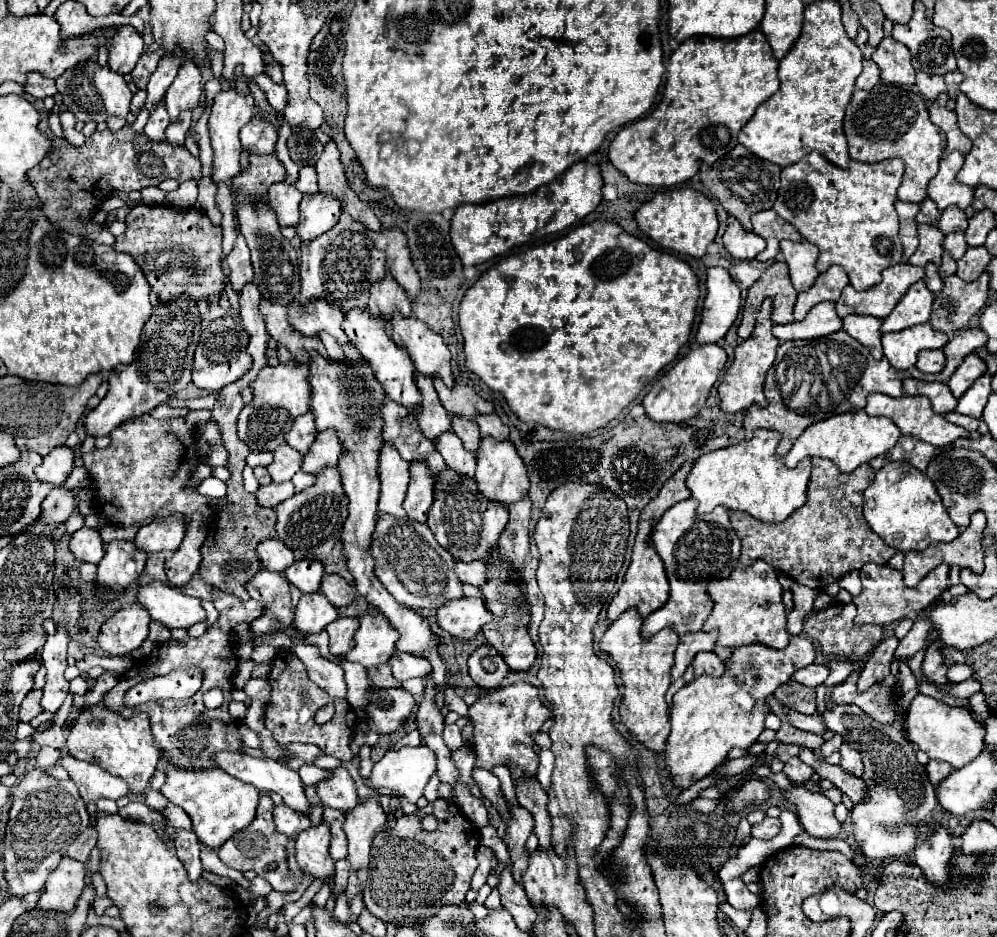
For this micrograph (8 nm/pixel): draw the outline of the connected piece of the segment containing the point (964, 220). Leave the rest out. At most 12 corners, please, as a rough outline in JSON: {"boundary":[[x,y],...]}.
{"boundary":[[958,206],[942,212],[936,224],[944,234],[964,232],[968,216]]}

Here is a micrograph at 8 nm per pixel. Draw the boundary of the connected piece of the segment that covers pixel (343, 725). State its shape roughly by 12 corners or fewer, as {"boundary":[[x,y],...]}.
{"boundary":[[290,652],[268,674],[264,724],[280,744],[308,742],[352,760],[358,716],[334,700],[334,718],[316,724],[330,702]]}

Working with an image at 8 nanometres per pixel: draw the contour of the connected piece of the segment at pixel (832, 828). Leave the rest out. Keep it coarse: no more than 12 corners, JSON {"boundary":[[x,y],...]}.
{"boundary":[[782,790],[814,838],[836,838],[842,824],[822,792]]}

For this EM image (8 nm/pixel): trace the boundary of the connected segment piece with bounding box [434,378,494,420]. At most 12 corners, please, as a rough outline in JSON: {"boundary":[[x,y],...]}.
{"boundary":[[434,378],[440,402],[448,414],[474,420],[494,412],[472,386],[448,386]]}

